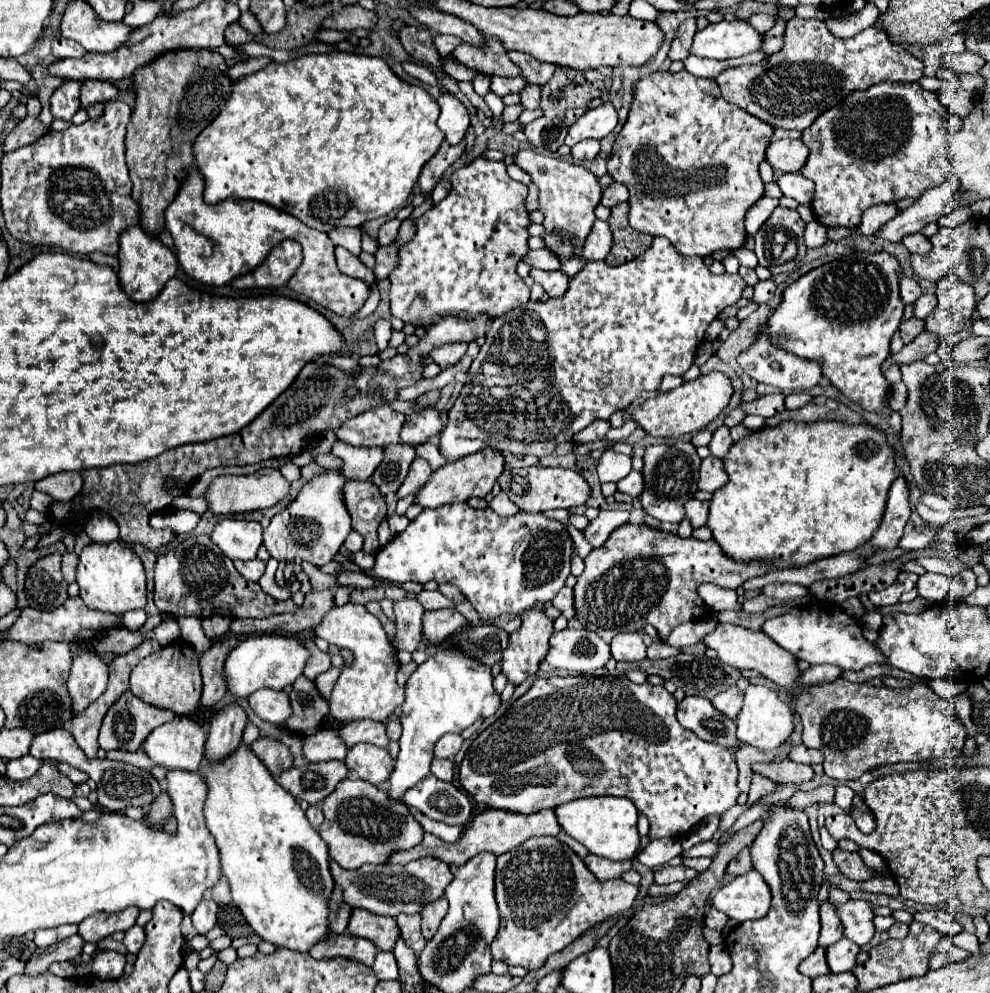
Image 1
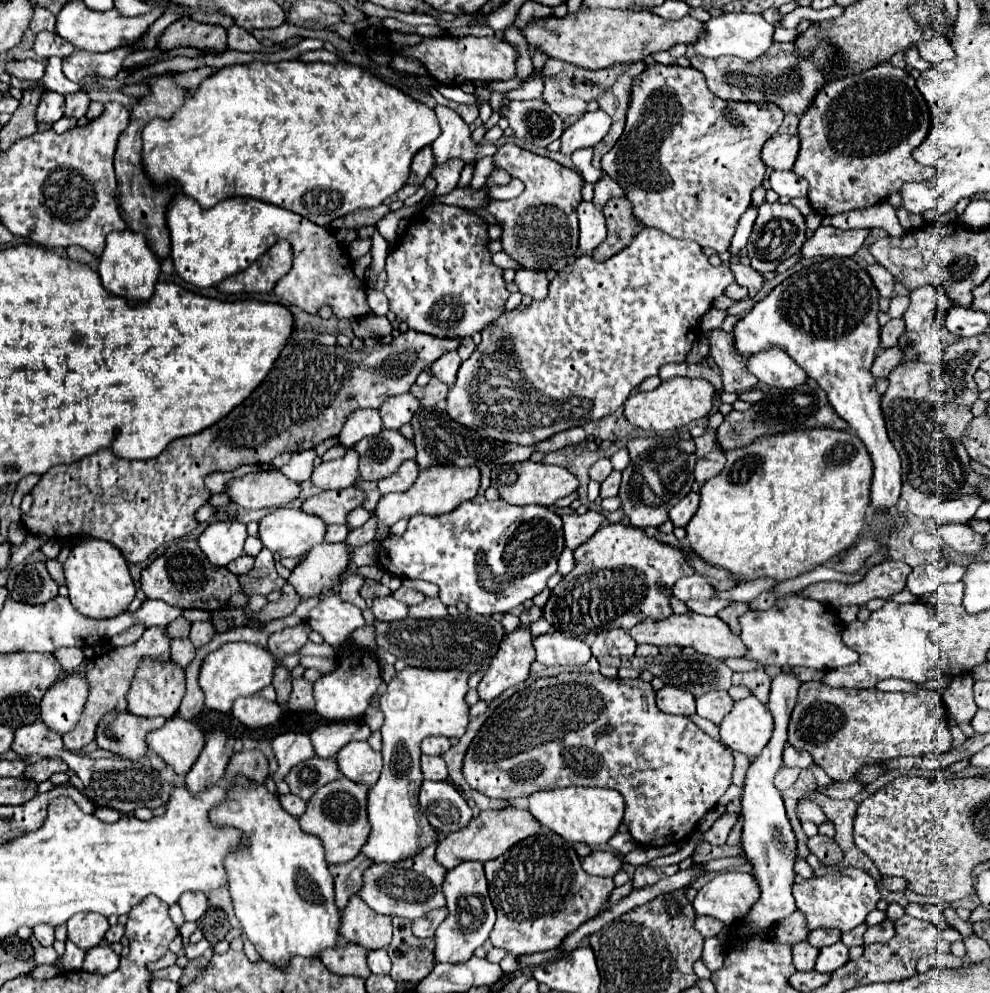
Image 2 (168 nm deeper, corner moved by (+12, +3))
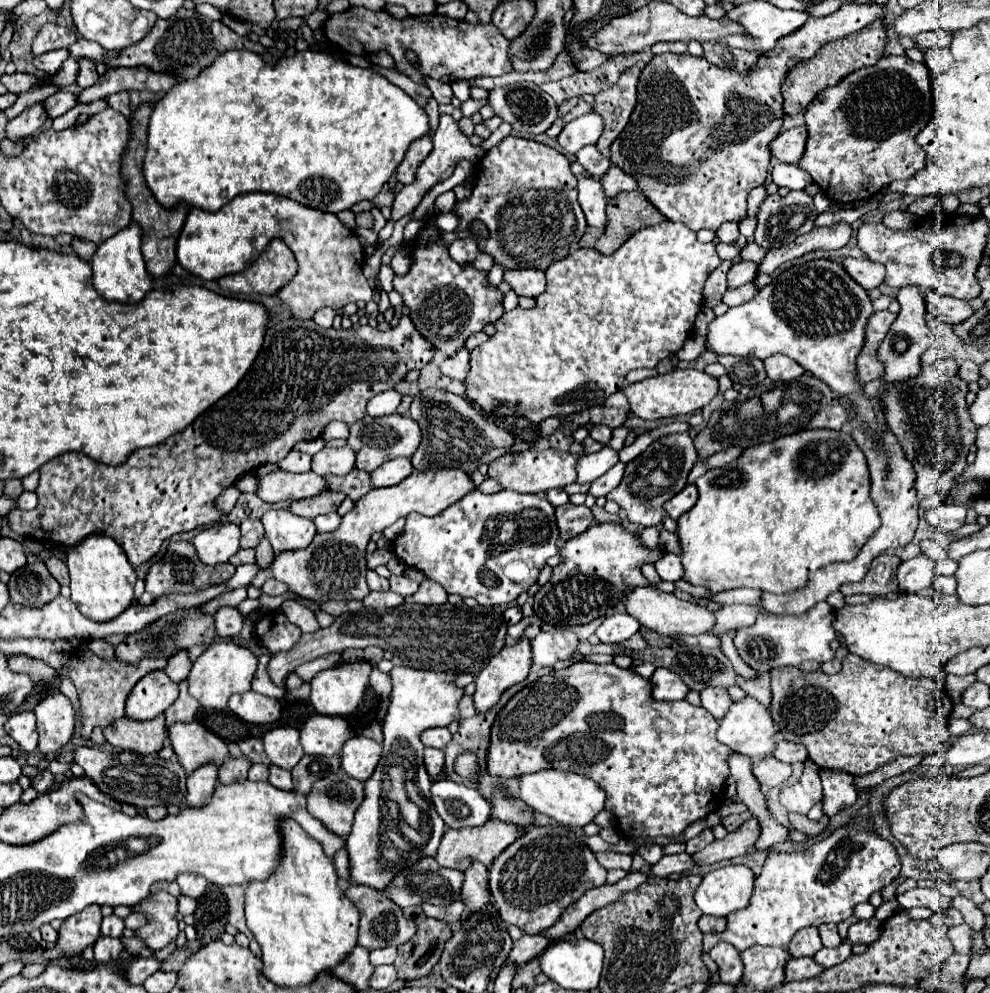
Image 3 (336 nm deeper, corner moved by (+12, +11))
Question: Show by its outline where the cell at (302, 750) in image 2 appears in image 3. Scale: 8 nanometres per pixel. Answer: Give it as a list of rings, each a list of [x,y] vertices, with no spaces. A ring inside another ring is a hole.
[[[273,728],[263,736],[263,744],[271,764],[285,770],[291,770],[305,754],[297,728]]]

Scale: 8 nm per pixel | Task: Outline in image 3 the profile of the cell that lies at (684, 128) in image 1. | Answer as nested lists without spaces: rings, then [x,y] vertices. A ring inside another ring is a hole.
[[[843,4],[837,12],[825,16],[825,18],[809,18],[805,22],[805,28],[801,28],[801,32],[793,32],[793,36],[785,36],[785,40],[777,40],[775,48],[769,52],[769,54],[763,54],[759,56],[759,62],[755,68],[739,74],[739,72],[727,72],[723,68],[717,68],[713,64],[709,64],[705,58],[695,58],[691,54],[661,54],[661,56],[655,56],[641,72],[641,78],[639,78],[639,86],[637,86],[637,106],[631,114],[631,120],[629,124],[625,126],[625,130],[615,138],[615,142],[611,144],[611,162],[615,166],[619,166],[623,172],[629,172],[639,188],[643,190],[643,194],[647,196],[647,200],[667,218],[667,220],[673,220],[673,222],[681,222],[685,224],[687,228],[691,228],[693,232],[699,232],[703,228],[711,230],[711,232],[717,232],[721,224],[725,222],[739,222],[745,218],[745,212],[747,212],[747,194],[755,188],[755,186],[761,186],[767,178],[767,170],[769,170],[769,142],[779,134],[781,130],[781,124],[783,124],[783,96],[781,96],[781,84],[789,72],[789,68],[793,68],[799,60],[809,60],[815,56],[817,48],[823,46],[825,42],[829,40],[837,40],[841,36],[847,36],[847,34],[853,34],[861,28],[865,28],[867,24],[871,24],[873,20],[877,18],[883,18],[885,16],[885,6],[883,4],[873,4],[873,6],[859,6],[859,4]]]

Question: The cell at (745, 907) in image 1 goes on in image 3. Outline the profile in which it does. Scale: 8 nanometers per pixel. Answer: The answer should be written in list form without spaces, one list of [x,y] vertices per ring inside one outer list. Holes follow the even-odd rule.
[[[729,864],[703,876],[695,892],[695,902],[703,914],[727,916],[749,904],[755,874],[745,864]]]

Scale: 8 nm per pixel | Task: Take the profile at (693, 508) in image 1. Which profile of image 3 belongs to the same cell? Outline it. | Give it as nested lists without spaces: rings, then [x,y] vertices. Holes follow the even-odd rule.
[[[687,484],[679,494],[675,494],[669,502],[665,502],[665,510],[667,514],[677,520],[681,514],[689,512],[697,502],[697,486],[695,484]]]

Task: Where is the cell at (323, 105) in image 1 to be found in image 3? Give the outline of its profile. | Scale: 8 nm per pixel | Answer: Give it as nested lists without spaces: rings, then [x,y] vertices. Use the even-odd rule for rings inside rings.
[[[237,50],[237,52],[225,52],[225,54],[217,56],[217,60],[209,68],[205,68],[197,78],[181,80],[173,90],[169,90],[163,98],[159,98],[155,104],[155,110],[151,114],[147,131],[149,132],[143,160],[143,176],[145,176],[147,186],[151,188],[153,196],[157,198],[157,202],[165,208],[171,208],[179,200],[183,200],[191,206],[215,212],[223,204],[233,200],[237,194],[271,192],[271,194],[279,194],[279,196],[291,198],[295,202],[301,202],[303,206],[337,214],[337,212],[349,210],[353,204],[357,204],[361,200],[373,200],[381,192],[381,188],[393,176],[395,168],[401,164],[409,144],[413,140],[429,134],[429,118],[427,118],[425,110],[407,92],[403,92],[401,88],[391,84],[385,76],[381,76],[373,70],[351,66],[343,60],[329,56],[329,54],[305,50],[305,52],[297,52],[291,58],[279,60],[279,64],[269,64],[255,52]]]

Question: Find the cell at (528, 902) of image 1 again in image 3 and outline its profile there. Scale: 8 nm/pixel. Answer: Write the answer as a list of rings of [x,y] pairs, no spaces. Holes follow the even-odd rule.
[[[533,826],[519,836],[489,866],[489,890],[505,924],[517,926],[523,934],[543,934],[559,916],[587,890],[605,884],[607,870],[597,864],[585,844],[585,836],[569,828]]]

